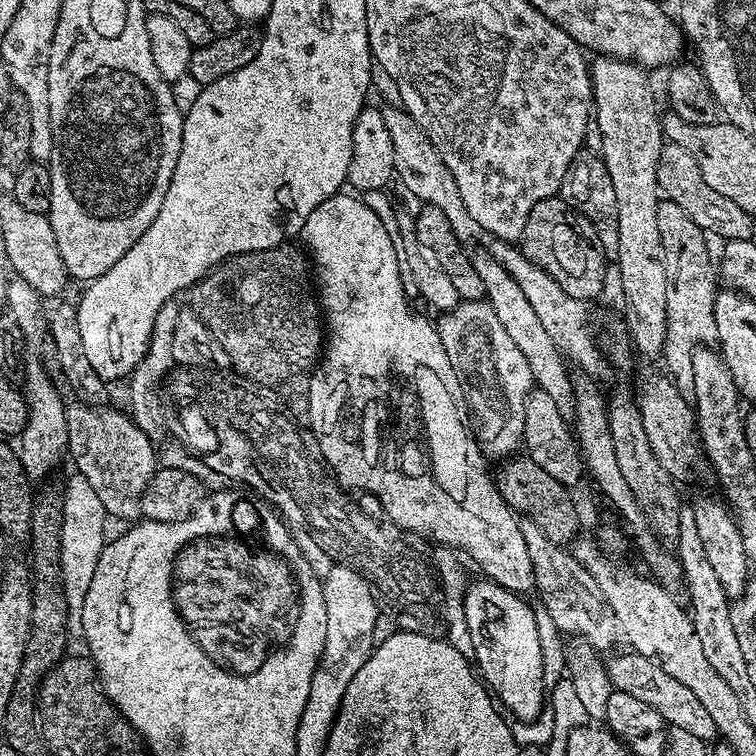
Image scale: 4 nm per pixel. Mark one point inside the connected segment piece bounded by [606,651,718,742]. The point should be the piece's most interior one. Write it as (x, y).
(641, 676)

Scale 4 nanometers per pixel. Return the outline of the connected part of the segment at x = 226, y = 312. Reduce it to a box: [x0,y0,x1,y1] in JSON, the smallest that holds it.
[190,242,322,418]

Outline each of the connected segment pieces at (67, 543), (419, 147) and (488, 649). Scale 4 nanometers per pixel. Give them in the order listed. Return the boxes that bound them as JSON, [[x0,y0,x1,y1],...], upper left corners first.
[[60,478,106,656],[383,106,482,242],[462,578,546,720]]

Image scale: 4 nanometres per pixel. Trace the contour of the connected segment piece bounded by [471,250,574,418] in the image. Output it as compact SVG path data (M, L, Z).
M473 251L471 258L482 285L483 295L492 305L494 314L498 314L498 322L502 322L506 334L510 334L514 346L518 346L518 350L522 350L522 358L526 358L526 362L530 366L530 374L535 387L546 390L546 394L550 394L550 398L554 398L555 405L558 406L558 410L564 417L571 417L574 412L574 383L572 384L568 378L568 370L564 366L566 362L560 349L550 338L550 334L546 334L546 330L538 316L534 314L534 308L530 306L530 302L526 302L526 294L522 290L522 286L518 286L518 282L514 282L512 275L492 257L491 251Z

